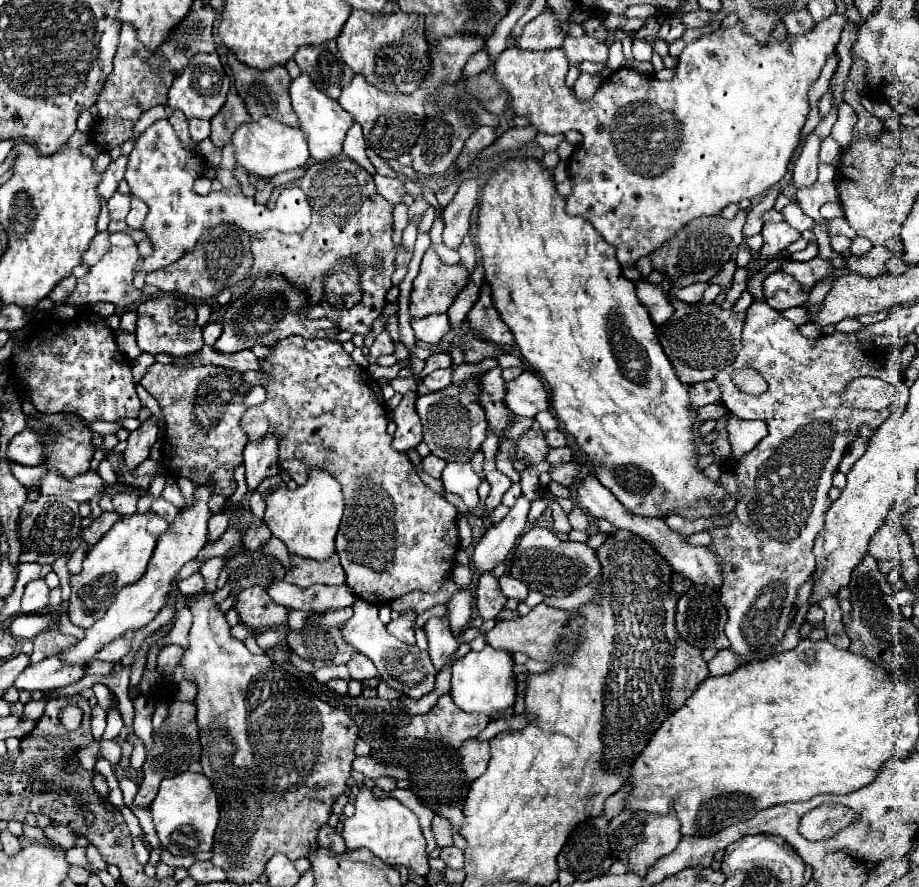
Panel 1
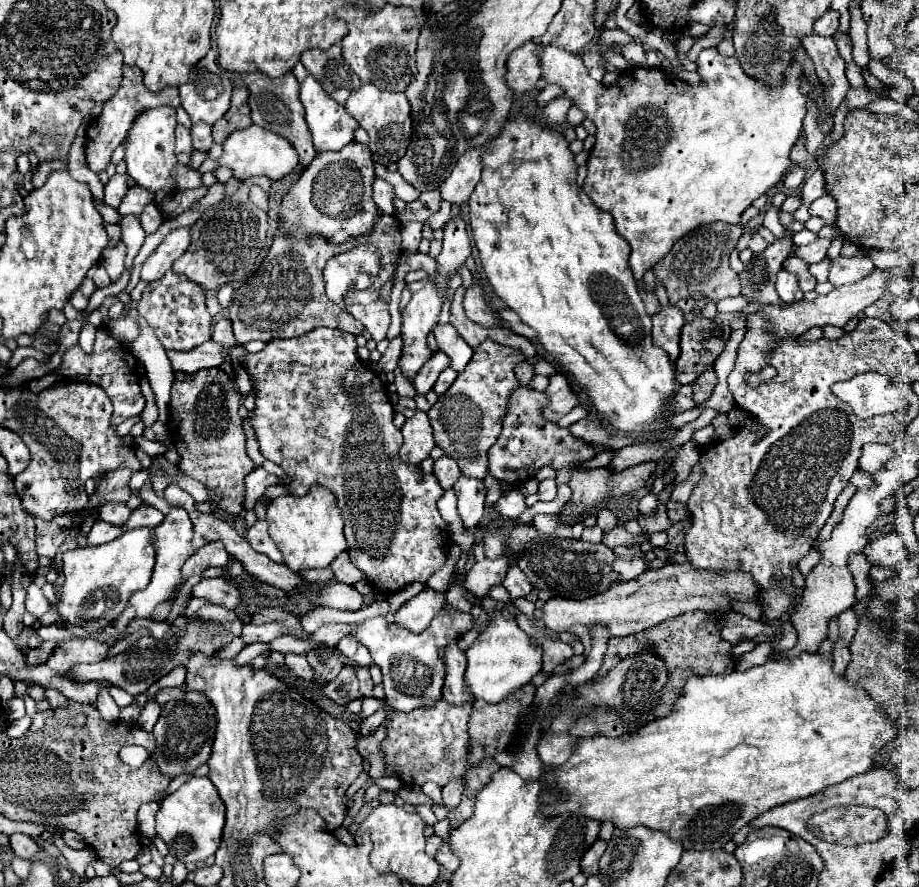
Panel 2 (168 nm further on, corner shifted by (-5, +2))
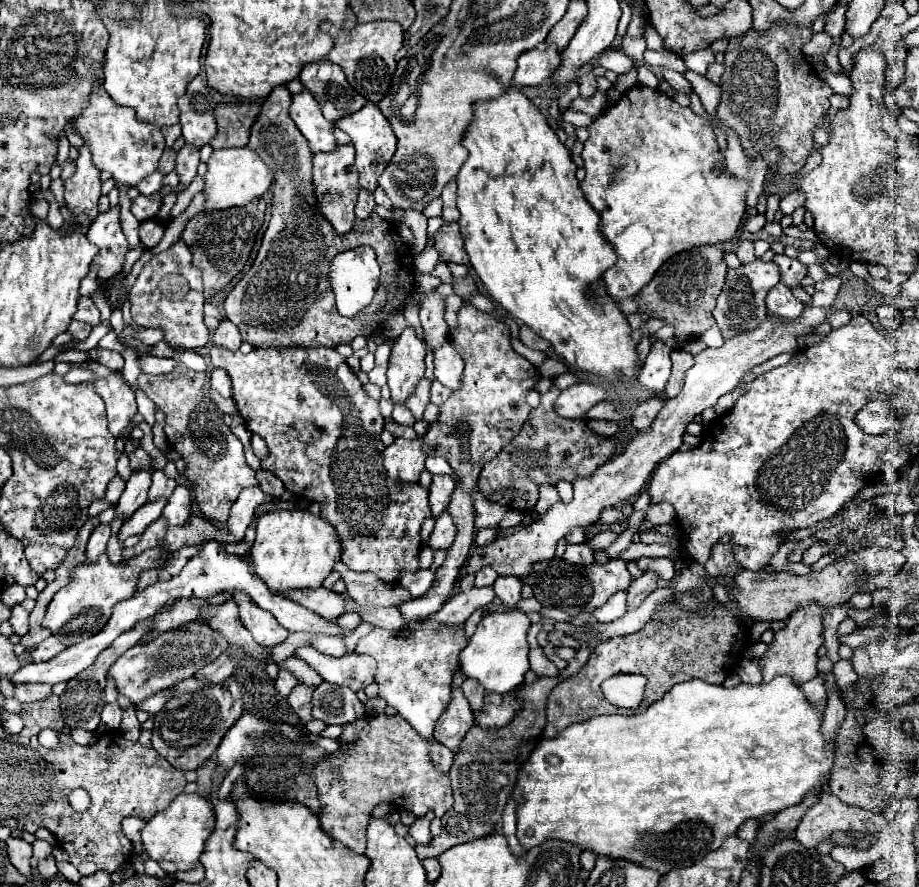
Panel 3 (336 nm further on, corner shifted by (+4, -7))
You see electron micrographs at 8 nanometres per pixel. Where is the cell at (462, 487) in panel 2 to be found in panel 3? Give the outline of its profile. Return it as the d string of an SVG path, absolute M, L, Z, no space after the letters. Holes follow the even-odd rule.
M446 508L446 512L442 512L442 516L436 518L436 526L434 526L434 532L432 532L430 540L428 540L428 546L448 548L454 542L454 536L456 536L456 528L454 528L450 510Z

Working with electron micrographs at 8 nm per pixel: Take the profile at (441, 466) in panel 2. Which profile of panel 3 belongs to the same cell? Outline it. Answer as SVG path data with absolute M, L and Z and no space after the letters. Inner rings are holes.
M432 476L432 484L430 484L430 510L432 516L440 516L440 512L448 506L450 502L450 494L454 490L454 480L450 476Z

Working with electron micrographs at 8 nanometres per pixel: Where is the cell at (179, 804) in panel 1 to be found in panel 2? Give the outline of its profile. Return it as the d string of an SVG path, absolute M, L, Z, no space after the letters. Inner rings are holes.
M189 777L175 793L167 795L157 811L157 835L169 847L169 855L183 863L199 863L215 855L221 847L221 833L225 825L225 805L209 777Z

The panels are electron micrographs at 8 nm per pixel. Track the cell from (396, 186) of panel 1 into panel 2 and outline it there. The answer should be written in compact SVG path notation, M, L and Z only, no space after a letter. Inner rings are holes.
M375 179L373 181L373 201L377 205L379 211L383 211L383 215L393 215L395 209L393 209L393 187L385 181L385 179Z

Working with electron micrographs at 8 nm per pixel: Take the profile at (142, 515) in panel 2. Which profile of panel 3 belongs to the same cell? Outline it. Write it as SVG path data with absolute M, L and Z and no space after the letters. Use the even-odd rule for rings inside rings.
M156 470L156 472L152 474L152 486L150 486L150 490L148 490L148 502L156 500L156 498L168 500L168 496L172 494L174 488L176 488L176 482L174 482L172 478L164 476L160 470Z

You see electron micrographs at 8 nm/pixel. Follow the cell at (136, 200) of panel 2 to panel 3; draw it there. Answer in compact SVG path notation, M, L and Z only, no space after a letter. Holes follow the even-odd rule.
M152 194L152 196L138 196L136 200L132 200L132 214L142 222L142 220L150 220L158 214L160 210L160 204L162 204L162 198L160 194Z

